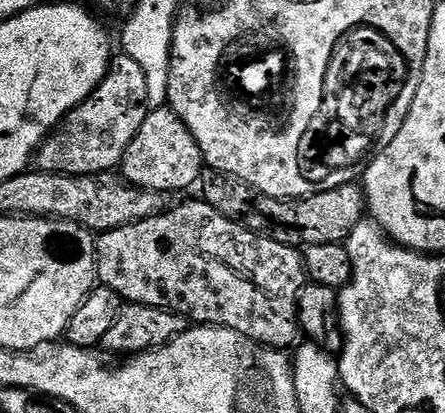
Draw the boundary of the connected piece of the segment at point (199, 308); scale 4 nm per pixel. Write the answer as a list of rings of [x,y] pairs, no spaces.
[[[195,198],[187,204],[178,204],[167,207],[165,212],[144,218],[140,222],[132,222],[128,226],[120,226],[116,230],[108,230],[101,233],[96,240],[96,276],[99,281],[107,284],[105,287],[111,293],[123,296],[123,301],[131,304],[143,304],[153,308],[169,308],[172,312],[178,312],[185,316],[187,321],[194,326],[213,326],[215,328],[227,328],[237,336],[248,338],[257,344],[264,344],[267,348],[290,350],[299,343],[300,329],[298,326],[298,299],[302,289],[308,283],[306,266],[303,263],[303,253],[297,248],[289,248],[286,244],[276,242],[272,238],[264,238],[255,232],[249,232],[244,226],[240,226],[235,220],[224,218],[212,206],[208,206],[205,200]]]

